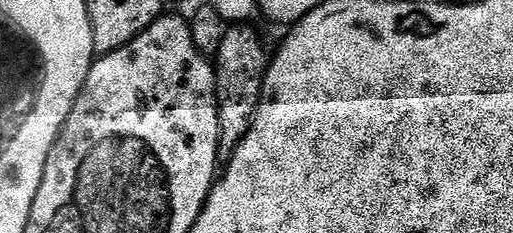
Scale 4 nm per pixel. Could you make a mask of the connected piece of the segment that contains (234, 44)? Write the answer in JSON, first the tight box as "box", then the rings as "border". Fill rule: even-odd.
{"box":[215,25,271,157],"border":[[[253,25],[230,26],[215,56],[221,155],[225,157],[233,154],[233,149],[241,144],[251,129],[265,84],[265,70],[268,69],[271,58],[270,52],[265,52],[256,29],[249,26]]]}

